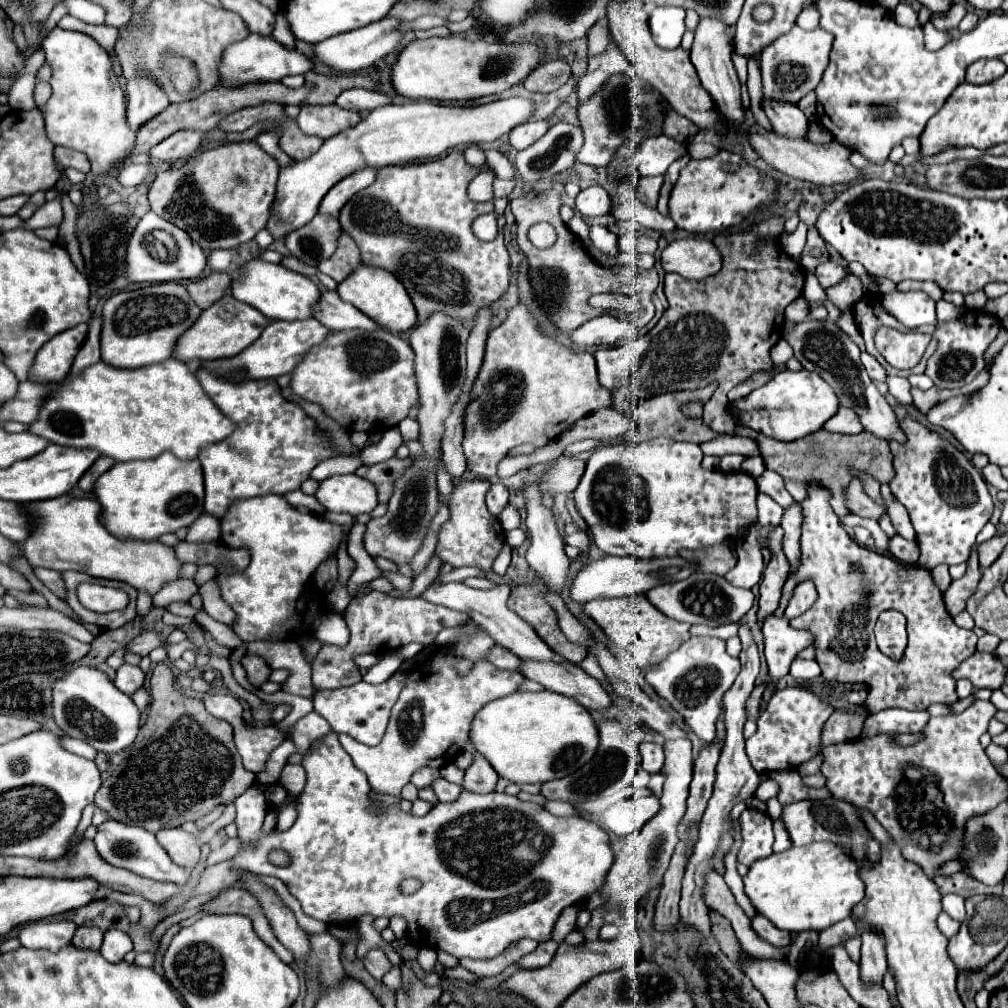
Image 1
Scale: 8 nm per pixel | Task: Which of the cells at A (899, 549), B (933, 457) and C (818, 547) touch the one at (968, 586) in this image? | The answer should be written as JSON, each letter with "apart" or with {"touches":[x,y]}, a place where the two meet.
{"A":"apart","B":{"touches":[970,554]},"C":{"touches":[945,607]}}

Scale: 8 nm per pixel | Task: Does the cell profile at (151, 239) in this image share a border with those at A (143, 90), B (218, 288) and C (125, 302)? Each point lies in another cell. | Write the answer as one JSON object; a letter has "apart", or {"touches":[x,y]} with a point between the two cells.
{"A":"apart","B":{"touches":[193,279]},"C":{"touches":[168,281]}}

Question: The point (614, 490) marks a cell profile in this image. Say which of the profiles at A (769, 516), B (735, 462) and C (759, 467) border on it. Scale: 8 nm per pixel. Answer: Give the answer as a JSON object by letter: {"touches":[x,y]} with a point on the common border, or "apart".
{"A":{"touches":[757,506]},"B":{"touches":[729,471]},"C":{"touches":[748,474]}}

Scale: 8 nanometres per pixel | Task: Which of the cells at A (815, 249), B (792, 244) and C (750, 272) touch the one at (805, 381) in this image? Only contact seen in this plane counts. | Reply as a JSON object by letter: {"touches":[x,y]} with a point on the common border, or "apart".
{"A":"apart","B":"apart","C":{"touches":[730,414]}}

